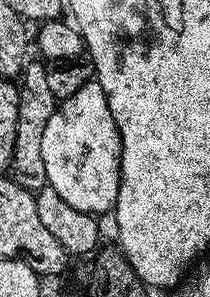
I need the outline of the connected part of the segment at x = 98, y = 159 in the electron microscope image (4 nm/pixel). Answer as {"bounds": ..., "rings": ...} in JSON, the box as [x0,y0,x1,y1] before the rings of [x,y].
{"bounds":[41,81,121,217],"rings":[[[92,81],[82,85],[77,93],[73,93],[56,106],[53,117],[49,117],[49,125],[45,125],[45,133],[41,137],[41,157],[45,161],[47,186],[57,189],[57,193],[61,193],[61,198],[69,201],[73,209],[81,209],[81,213],[99,217],[102,216],[102,211],[110,212],[114,208],[121,169],[121,137],[113,121],[105,89],[101,89],[99,82]]]}

